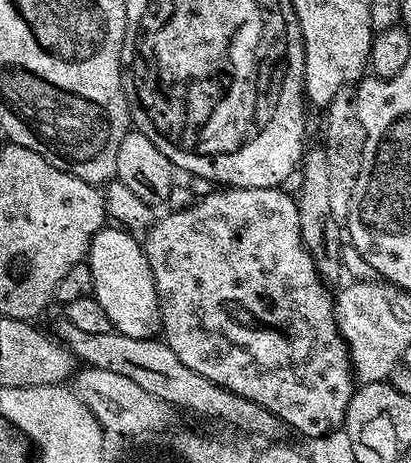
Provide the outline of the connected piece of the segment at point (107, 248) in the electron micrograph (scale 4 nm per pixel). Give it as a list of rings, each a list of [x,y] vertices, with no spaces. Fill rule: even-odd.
[[[104,227],[92,239],[88,264],[92,271],[94,292],[92,296],[104,307],[115,333],[123,333],[132,339],[158,337],[162,316],[158,314],[158,296],[152,267],[146,258],[141,240],[133,232],[121,227]]]

